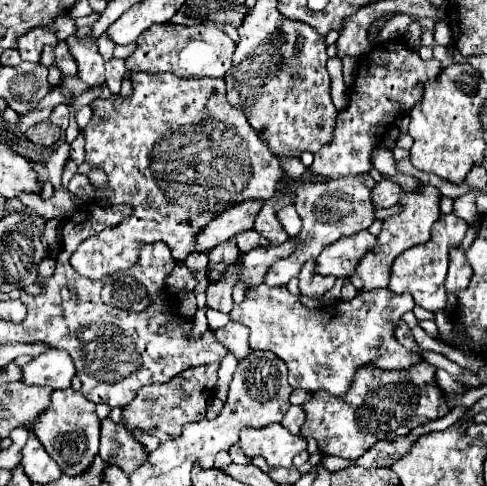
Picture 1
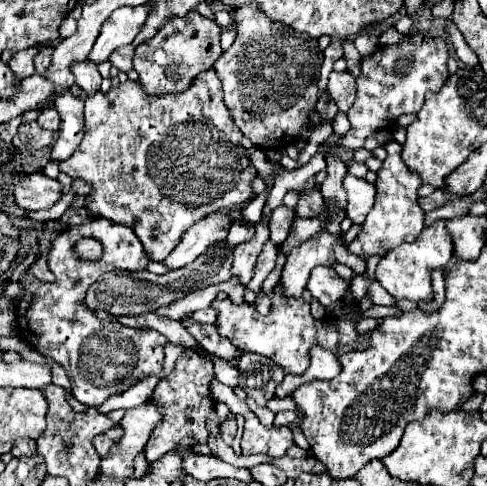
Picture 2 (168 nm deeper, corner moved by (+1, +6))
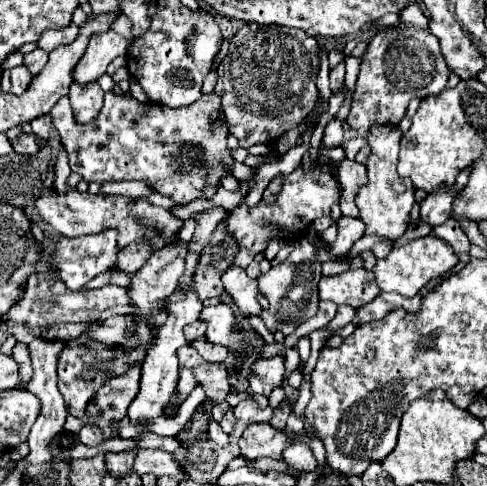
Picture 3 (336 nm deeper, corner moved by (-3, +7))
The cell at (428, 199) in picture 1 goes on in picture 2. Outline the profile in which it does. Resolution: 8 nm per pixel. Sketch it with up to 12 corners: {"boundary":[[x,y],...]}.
{"boundary":[[391,139],[375,205],[349,253],[369,259],[419,237],[421,179]]}

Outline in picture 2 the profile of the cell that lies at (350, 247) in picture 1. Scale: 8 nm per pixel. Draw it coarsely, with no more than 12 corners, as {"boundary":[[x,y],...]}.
{"boundary":[[323,231],[297,245],[279,287],[299,299],[311,269],[333,267],[335,235]]}

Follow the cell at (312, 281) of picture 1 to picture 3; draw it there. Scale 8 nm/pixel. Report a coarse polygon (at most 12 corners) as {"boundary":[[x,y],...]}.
{"boundary":[[367,270],[323,276],[319,298],[363,306],[379,296]]}

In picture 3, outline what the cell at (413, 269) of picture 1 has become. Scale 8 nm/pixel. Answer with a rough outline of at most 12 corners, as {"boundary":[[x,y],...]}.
{"boundary":[[443,238],[411,240],[377,260],[383,292],[417,296],[459,262]]}

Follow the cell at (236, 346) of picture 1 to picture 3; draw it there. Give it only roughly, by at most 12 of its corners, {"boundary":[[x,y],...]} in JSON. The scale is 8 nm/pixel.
{"boundary":[[197,338],[191,346],[209,362],[223,362],[229,356],[225,346]]}

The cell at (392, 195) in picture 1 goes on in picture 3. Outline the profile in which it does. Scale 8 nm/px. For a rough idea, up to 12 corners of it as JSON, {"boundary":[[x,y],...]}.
{"boundary":[[339,218],[329,252],[317,244],[319,262],[345,258],[365,234],[361,218]]}

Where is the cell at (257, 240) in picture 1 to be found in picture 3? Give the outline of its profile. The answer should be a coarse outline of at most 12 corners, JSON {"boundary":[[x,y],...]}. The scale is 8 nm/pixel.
{"boundary":[[239,266],[221,276],[245,314],[259,314],[257,280]]}

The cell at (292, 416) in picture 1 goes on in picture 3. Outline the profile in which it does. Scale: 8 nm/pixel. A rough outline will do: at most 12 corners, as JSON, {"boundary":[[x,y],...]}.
{"boundary":[[283,400],[275,408],[269,424],[277,430],[285,428],[289,418],[289,404]]}

